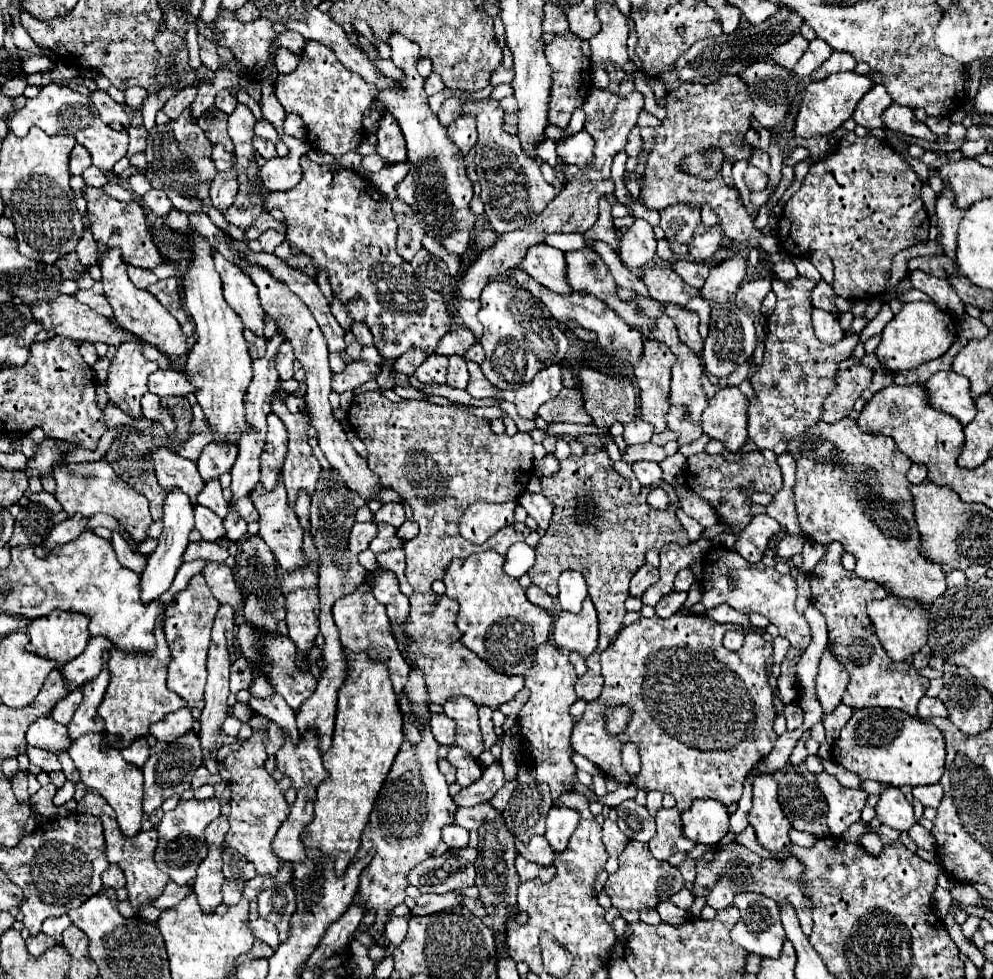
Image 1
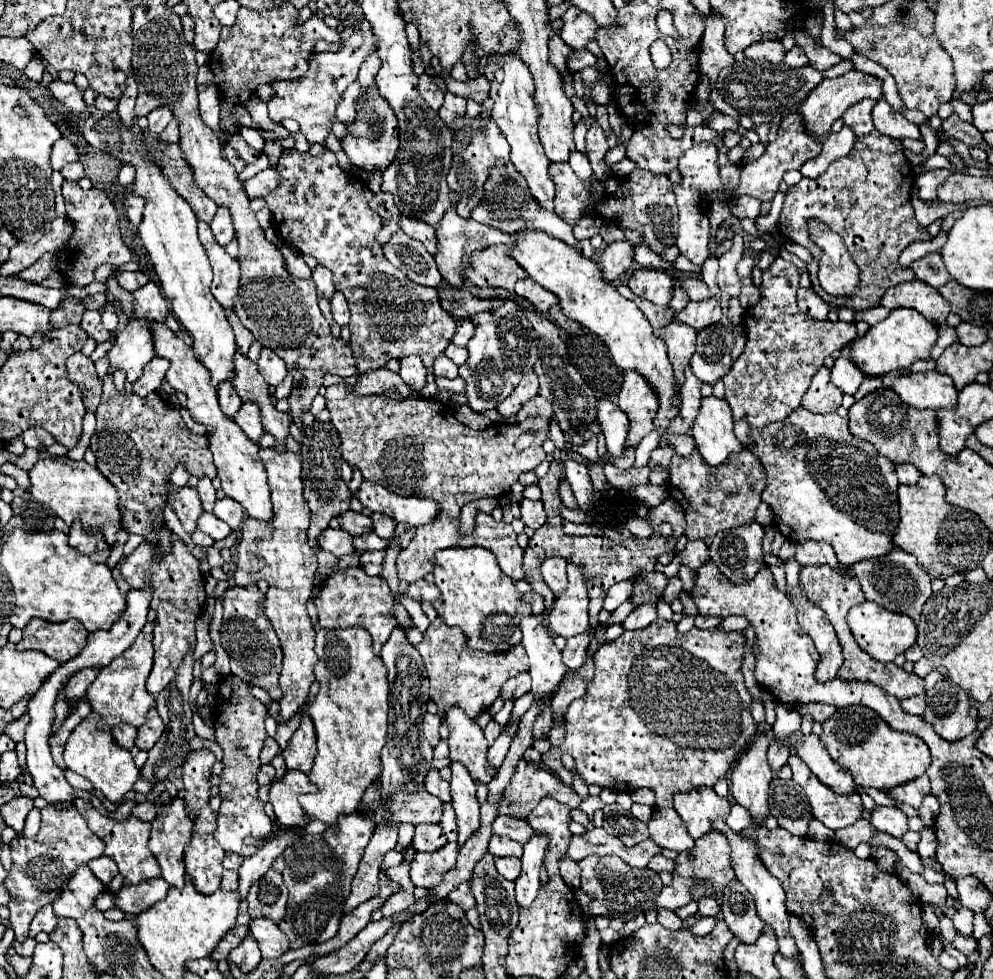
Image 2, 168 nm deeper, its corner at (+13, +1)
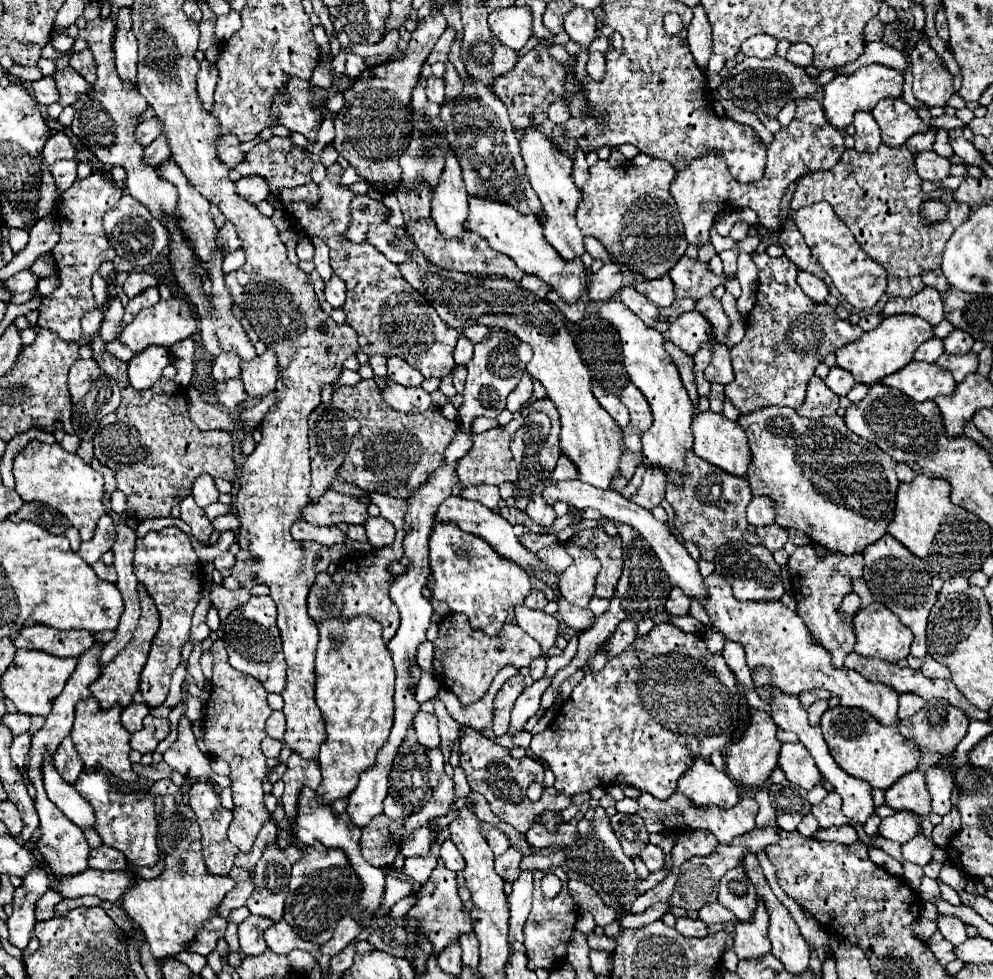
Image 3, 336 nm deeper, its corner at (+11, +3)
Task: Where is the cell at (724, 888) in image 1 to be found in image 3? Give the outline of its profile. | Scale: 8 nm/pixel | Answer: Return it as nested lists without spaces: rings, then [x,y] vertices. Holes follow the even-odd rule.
[[[719,902],[707,904],[705,908],[699,910],[699,918],[705,924],[735,924],[737,918],[733,912],[729,912],[727,908],[723,908]]]

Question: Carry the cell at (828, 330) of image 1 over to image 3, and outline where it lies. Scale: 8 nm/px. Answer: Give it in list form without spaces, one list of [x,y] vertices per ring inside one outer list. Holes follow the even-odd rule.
[[[799,268],[799,274],[797,274],[797,284],[801,286],[801,290],[811,298],[811,300],[817,300],[817,302],[825,302],[829,290],[825,286],[825,282],[817,276],[813,276],[811,272],[805,272]]]

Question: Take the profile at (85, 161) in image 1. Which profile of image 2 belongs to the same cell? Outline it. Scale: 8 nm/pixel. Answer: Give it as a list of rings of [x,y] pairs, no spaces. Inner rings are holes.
[[[61,138],[59,142],[55,142],[55,148],[51,152],[51,168],[53,170],[61,170],[65,164],[71,164],[77,160],[79,160],[77,150],[73,148],[73,144],[69,140]]]

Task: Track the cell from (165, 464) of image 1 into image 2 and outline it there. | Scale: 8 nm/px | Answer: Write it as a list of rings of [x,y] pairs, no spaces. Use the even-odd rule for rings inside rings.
[[[167,482],[167,504],[177,514],[183,528],[191,534],[195,530],[195,522],[199,514],[203,514],[197,490],[189,484],[183,488],[175,488],[173,482]]]

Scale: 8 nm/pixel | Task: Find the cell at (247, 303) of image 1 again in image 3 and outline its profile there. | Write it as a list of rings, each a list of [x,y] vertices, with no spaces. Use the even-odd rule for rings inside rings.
[[[173,158],[163,160],[159,166],[159,176],[167,182],[171,182],[177,192],[177,224],[179,228],[185,232],[187,240],[193,244],[193,250],[199,254],[199,258],[203,260],[211,260],[213,252],[223,254],[217,248],[217,228],[213,224],[211,212],[209,212],[209,202],[205,200],[205,196],[201,196],[185,178],[185,174],[181,172],[181,168],[177,166],[177,162]]]

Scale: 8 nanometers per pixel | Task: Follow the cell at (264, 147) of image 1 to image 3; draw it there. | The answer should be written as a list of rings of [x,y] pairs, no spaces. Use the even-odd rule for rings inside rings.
[[[219,136],[215,142],[217,148],[217,158],[221,164],[225,164],[227,168],[235,168],[241,160],[243,160],[243,152],[239,150],[239,140],[235,136]]]

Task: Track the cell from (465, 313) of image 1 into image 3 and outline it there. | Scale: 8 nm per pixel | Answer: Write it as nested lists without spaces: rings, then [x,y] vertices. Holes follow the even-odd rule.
[[[447,150],[443,174],[431,192],[431,218],[437,222],[439,232],[445,238],[461,236],[461,232],[465,232],[463,222],[467,216],[467,192],[461,166],[453,150]]]

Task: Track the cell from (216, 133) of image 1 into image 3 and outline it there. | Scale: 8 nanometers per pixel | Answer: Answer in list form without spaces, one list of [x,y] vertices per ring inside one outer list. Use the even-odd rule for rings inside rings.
[[[203,60],[199,62],[199,72],[197,72],[197,90],[199,90],[199,96],[205,104],[205,110],[211,110],[213,108],[213,92],[215,92],[215,86],[217,86],[217,80],[219,80],[219,72],[215,68],[215,64]]]

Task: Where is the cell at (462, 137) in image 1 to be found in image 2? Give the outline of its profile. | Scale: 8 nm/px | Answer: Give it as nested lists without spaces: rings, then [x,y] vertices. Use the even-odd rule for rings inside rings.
[[[451,92],[445,94],[445,102],[441,106],[441,110],[437,112],[441,116],[441,120],[447,124],[449,130],[455,130],[455,122],[465,114],[465,98],[455,96]]]

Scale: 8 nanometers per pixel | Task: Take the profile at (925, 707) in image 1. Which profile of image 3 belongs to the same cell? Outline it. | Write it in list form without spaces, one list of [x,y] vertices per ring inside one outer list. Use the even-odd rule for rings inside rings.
[[[901,694],[899,696],[899,712],[897,712],[897,718],[899,720],[911,718],[921,708],[923,708],[923,700],[921,698],[917,698],[915,694]]]

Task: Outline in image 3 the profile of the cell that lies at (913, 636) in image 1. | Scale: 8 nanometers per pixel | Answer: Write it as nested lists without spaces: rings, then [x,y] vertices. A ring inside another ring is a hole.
[[[881,602],[861,608],[855,614],[855,652],[867,658],[897,662],[909,656],[913,632]]]

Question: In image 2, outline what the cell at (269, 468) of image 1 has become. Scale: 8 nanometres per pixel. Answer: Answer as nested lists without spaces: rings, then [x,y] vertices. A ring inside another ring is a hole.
[[[245,402],[239,410],[239,414],[235,416],[235,422],[239,424],[239,428],[245,432],[245,436],[253,442],[259,442],[259,438],[265,434],[263,432],[263,424],[261,424],[261,412],[255,404]]]

